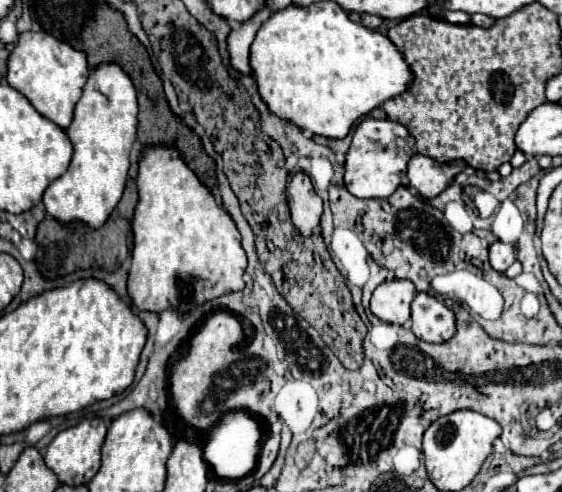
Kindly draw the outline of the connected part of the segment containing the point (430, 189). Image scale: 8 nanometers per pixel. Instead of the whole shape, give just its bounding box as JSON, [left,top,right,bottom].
[408,155,468,197]

